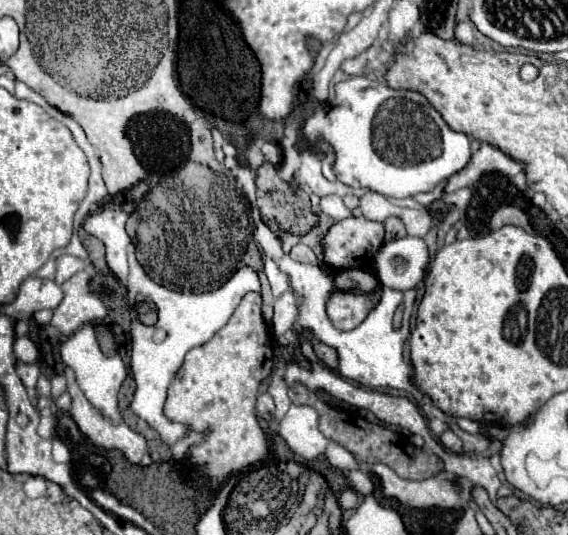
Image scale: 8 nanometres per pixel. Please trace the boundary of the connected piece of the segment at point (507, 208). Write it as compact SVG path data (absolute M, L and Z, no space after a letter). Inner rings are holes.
M502 205L497 208L490 218L490 230L495 231L504 225L516 225L528 233L534 233L529 217L522 209L513 205Z

